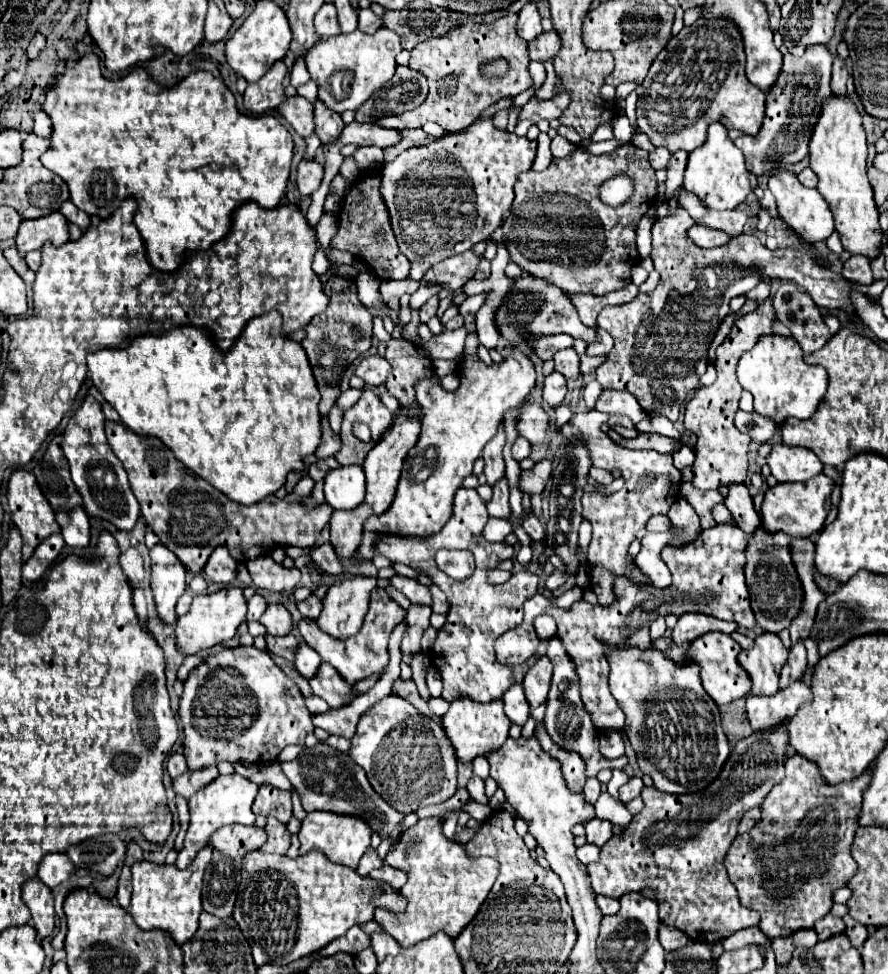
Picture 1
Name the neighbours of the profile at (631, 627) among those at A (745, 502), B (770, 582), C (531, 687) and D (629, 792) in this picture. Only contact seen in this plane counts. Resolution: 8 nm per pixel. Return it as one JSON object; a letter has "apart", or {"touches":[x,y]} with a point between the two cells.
{"A":{"touches":[742,530]},"B":{"touches":[746,584]},"C":"apart","D":"apart"}

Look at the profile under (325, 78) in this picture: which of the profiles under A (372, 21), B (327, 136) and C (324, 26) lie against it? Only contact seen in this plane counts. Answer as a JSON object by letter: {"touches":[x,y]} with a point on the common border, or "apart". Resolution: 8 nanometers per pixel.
{"A":{"touches":[370,33]},"B":{"touches":[327,107]},"C":{"touches":[330,37]}}

